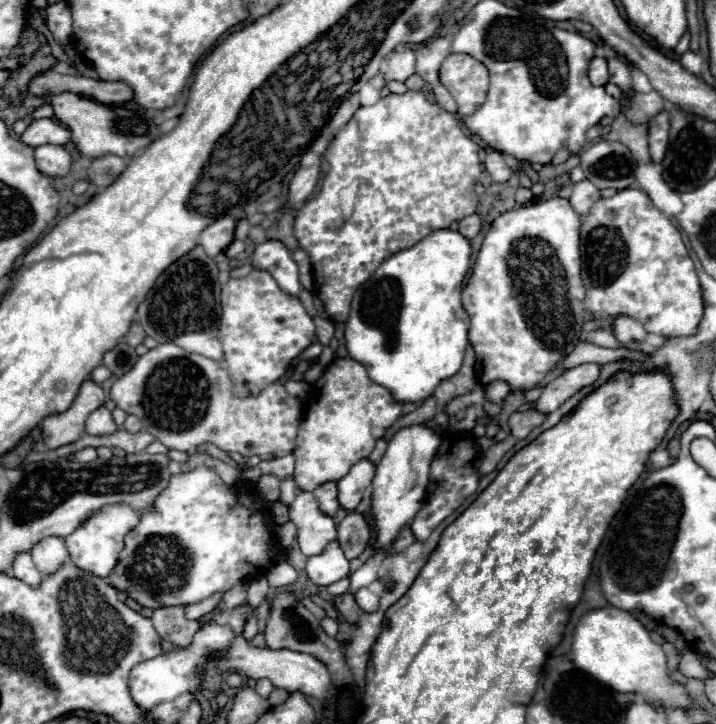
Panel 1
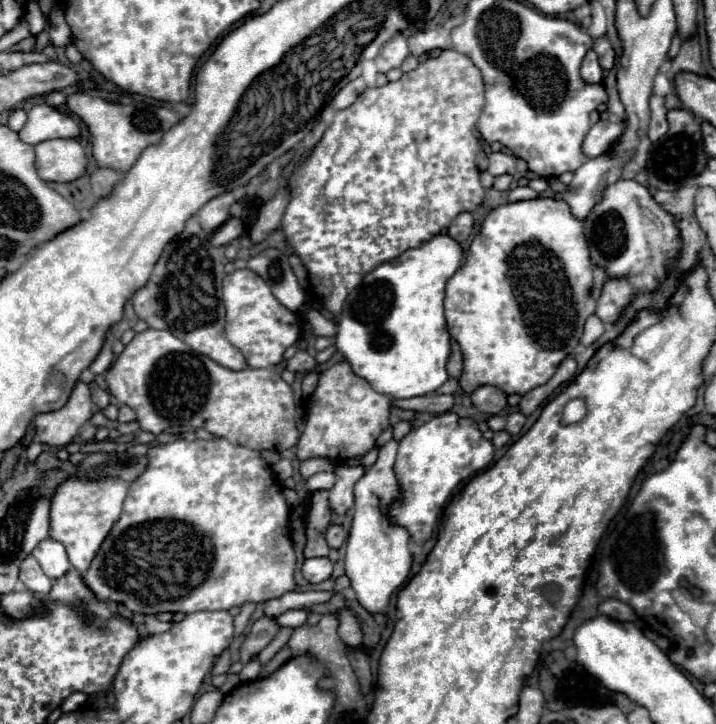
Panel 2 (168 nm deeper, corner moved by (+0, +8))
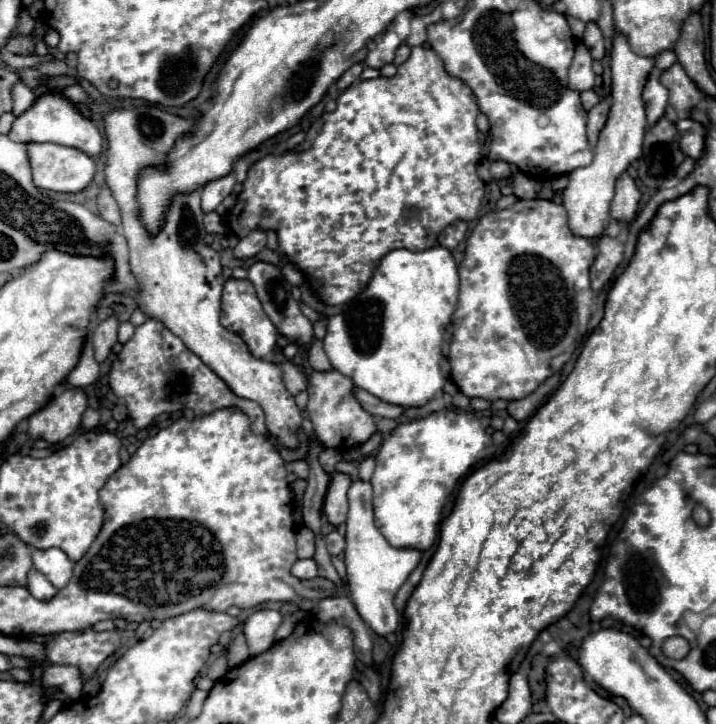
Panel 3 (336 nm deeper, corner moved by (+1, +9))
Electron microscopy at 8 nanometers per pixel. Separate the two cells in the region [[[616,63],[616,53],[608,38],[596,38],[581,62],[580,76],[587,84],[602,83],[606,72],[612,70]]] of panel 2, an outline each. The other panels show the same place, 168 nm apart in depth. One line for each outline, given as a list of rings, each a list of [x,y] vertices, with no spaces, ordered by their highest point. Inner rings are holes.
[[[607,37],[594,39],[592,49],[597,53],[598,62],[601,65],[601,69],[604,70],[605,73],[612,70],[612,68],[616,66],[616,53]]]
[[[593,49],[588,50],[580,67],[580,76],[583,81],[587,84],[599,84],[603,82],[605,74],[598,62],[597,53]]]

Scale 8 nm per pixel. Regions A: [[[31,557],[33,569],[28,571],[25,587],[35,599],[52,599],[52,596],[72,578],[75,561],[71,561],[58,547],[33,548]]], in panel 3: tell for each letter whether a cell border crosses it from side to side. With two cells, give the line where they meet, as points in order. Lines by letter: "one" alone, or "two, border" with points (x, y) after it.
A: two, border (33, 568), (39, 570), (59, 589)

